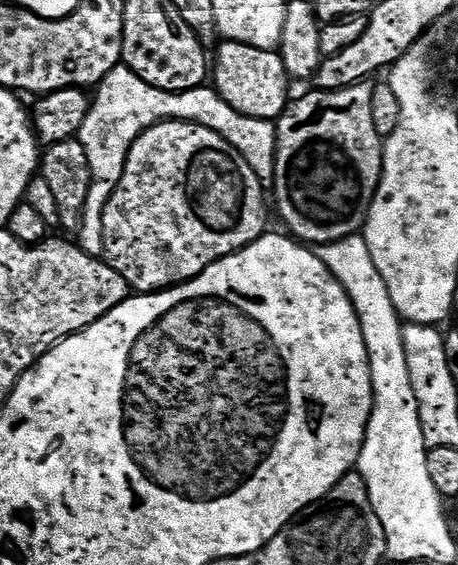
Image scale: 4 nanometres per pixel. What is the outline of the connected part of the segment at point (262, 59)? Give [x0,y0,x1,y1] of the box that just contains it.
[211,40,291,120]

